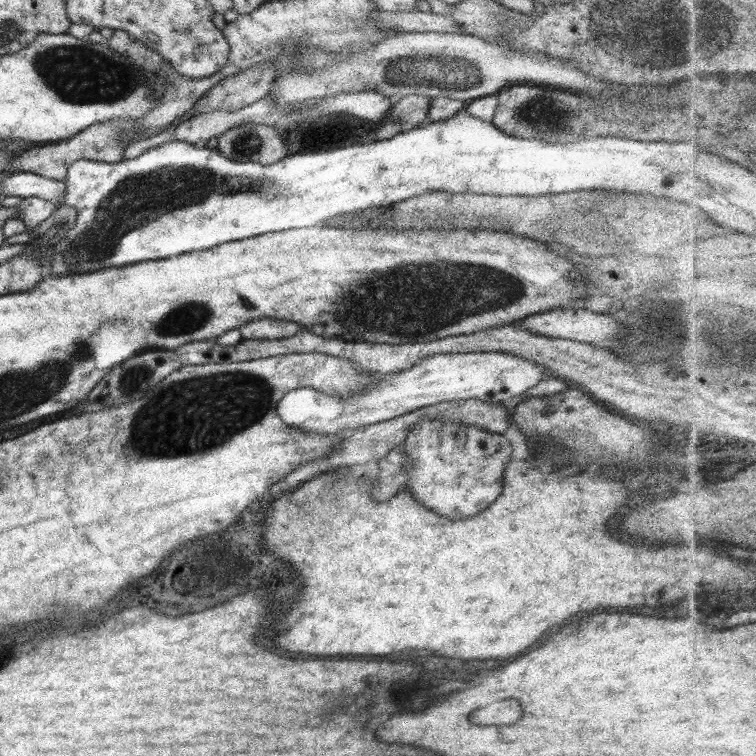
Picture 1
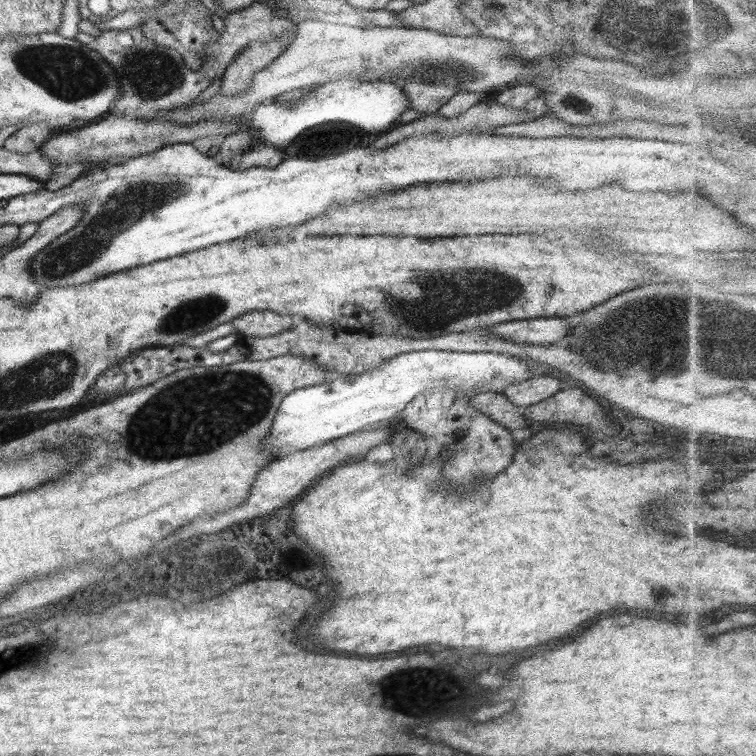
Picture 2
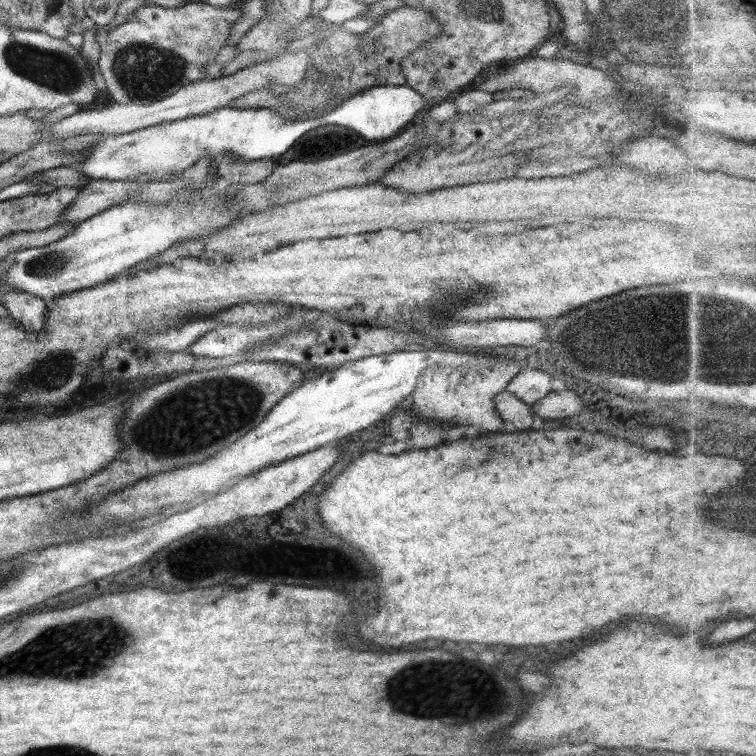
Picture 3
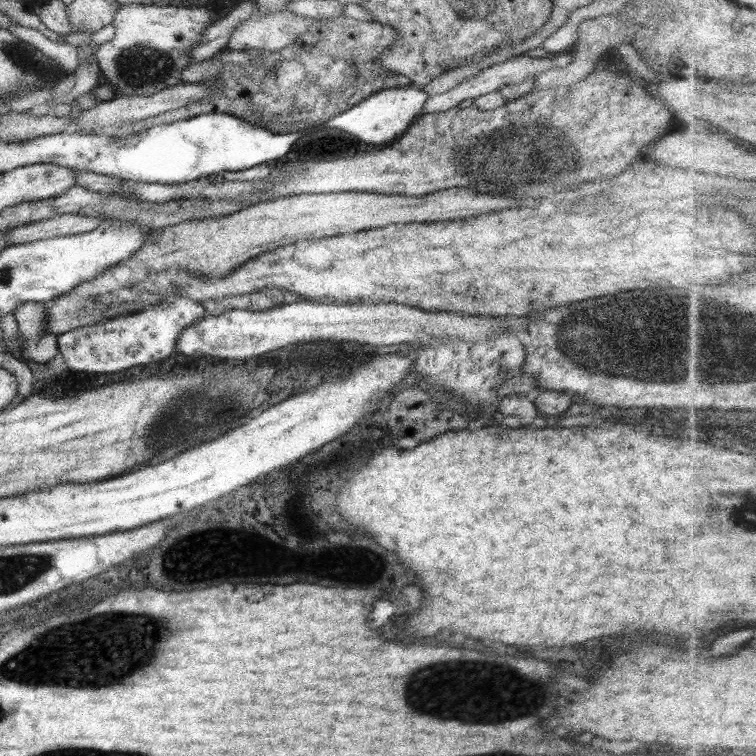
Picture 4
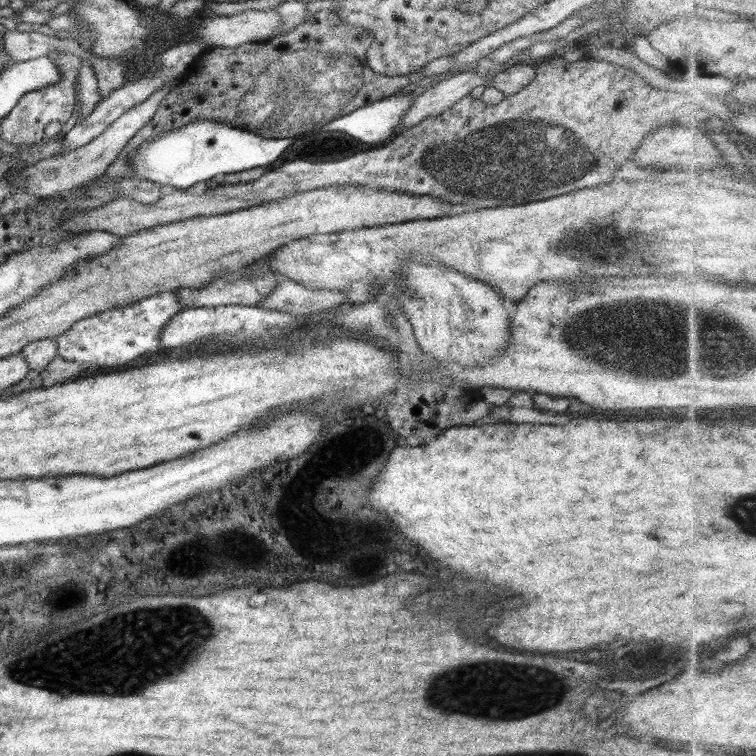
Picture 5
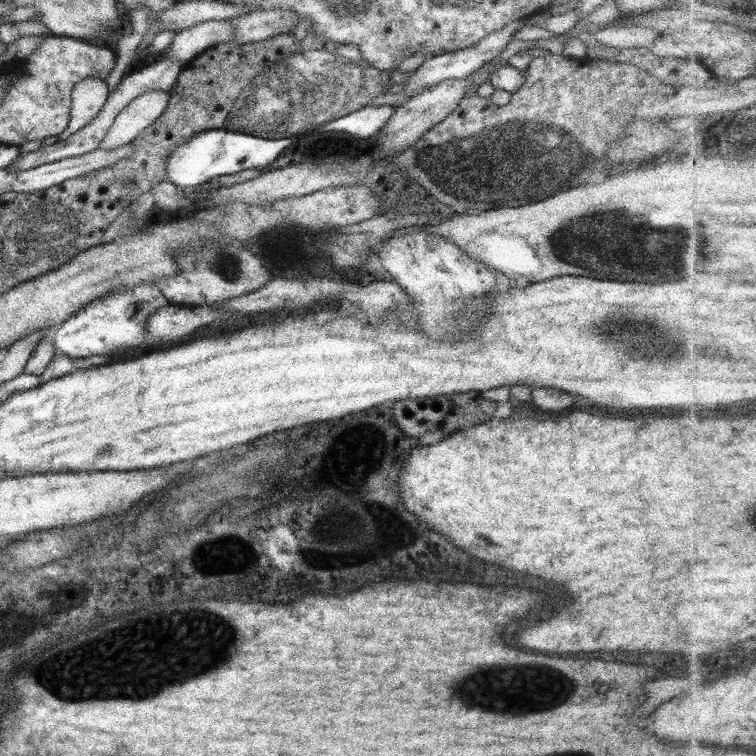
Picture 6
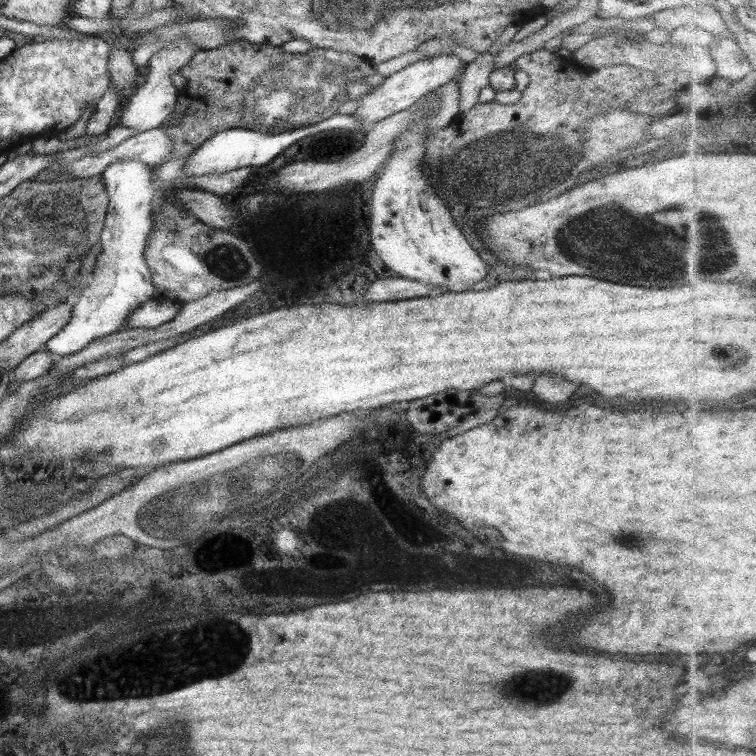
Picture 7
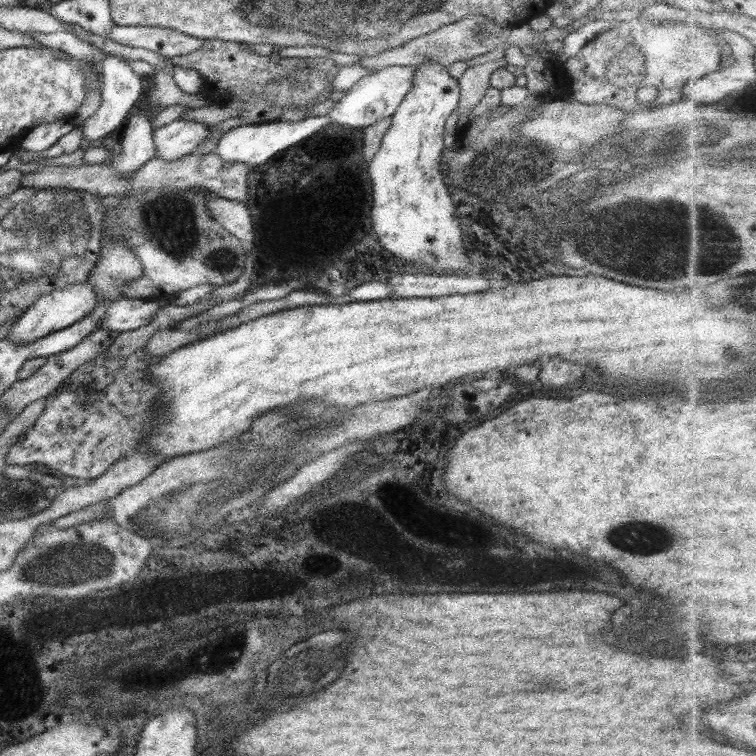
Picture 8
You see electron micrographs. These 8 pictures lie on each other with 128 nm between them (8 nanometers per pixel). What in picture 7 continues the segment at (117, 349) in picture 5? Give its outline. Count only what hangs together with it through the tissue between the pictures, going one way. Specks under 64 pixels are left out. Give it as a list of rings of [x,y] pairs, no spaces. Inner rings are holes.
[[[122,158],[106,166],[100,176],[108,196],[104,227],[98,240],[101,253],[95,259],[91,276],[81,278],[79,286],[69,288],[66,294],[66,302],[70,304],[69,320],[43,347],[52,356],[75,354],[92,340],[125,329],[128,316],[144,302],[155,298],[143,256],[153,226],[152,216],[157,211],[157,193],[151,187],[149,167],[136,158]]]

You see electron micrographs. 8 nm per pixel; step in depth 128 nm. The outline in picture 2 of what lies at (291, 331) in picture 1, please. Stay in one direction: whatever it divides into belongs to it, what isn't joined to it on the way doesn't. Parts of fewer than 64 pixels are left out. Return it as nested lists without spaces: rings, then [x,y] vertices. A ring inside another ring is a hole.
[[[269,310],[246,312],[231,321],[230,326],[244,337],[271,337],[291,329],[295,318],[288,314],[277,314]]]

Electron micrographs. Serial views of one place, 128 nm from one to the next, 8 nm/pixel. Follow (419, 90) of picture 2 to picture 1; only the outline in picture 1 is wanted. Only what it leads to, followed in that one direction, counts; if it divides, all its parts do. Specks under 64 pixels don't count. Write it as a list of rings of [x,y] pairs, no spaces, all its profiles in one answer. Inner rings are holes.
[[[409,94],[395,99],[385,120],[399,122],[402,131],[409,131],[426,120],[429,98]]]

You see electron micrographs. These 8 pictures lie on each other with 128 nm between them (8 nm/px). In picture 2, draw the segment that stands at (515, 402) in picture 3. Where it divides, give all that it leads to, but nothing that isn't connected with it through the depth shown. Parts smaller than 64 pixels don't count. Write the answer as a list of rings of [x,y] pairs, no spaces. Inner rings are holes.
[[[501,392],[475,393],[468,398],[468,404],[508,431],[525,428],[528,423],[522,416],[523,408],[509,402]]]

